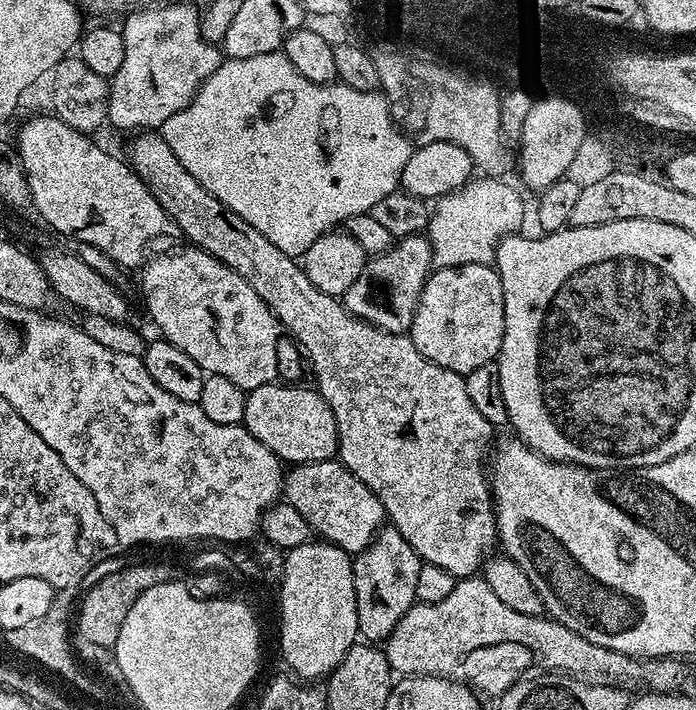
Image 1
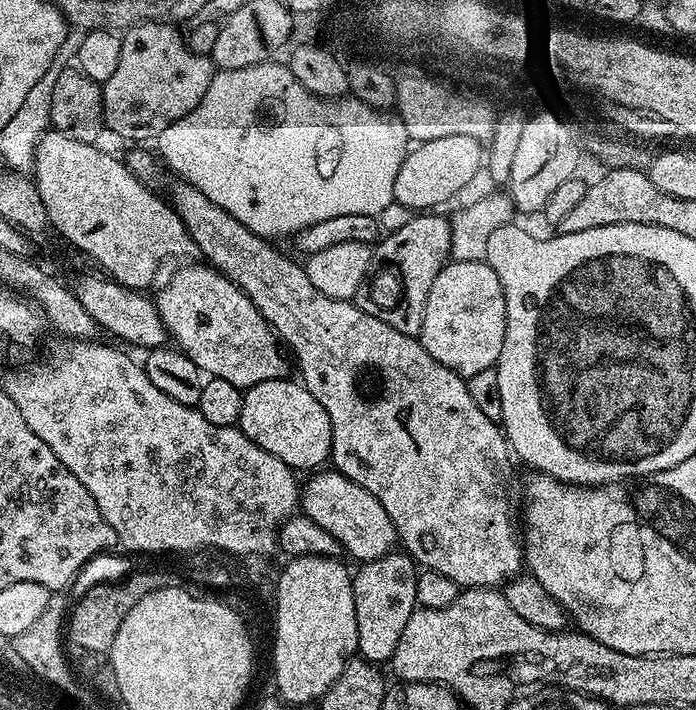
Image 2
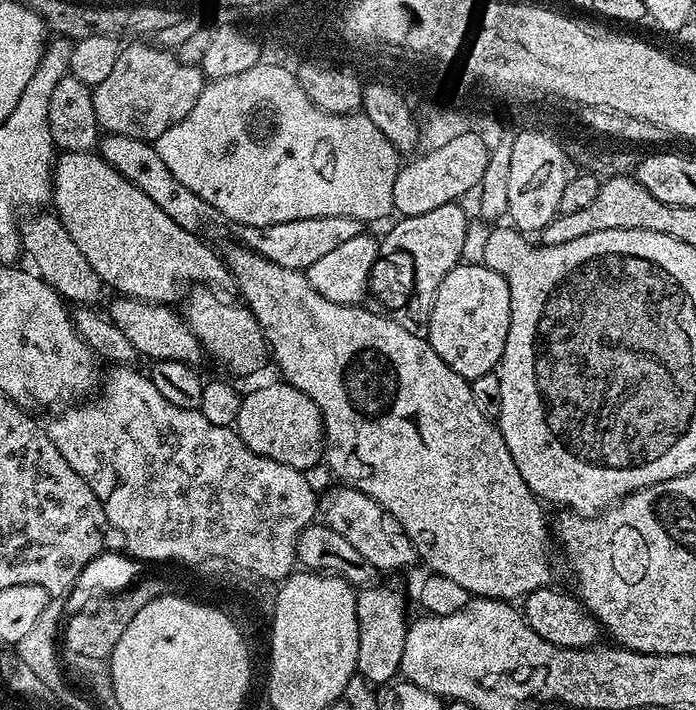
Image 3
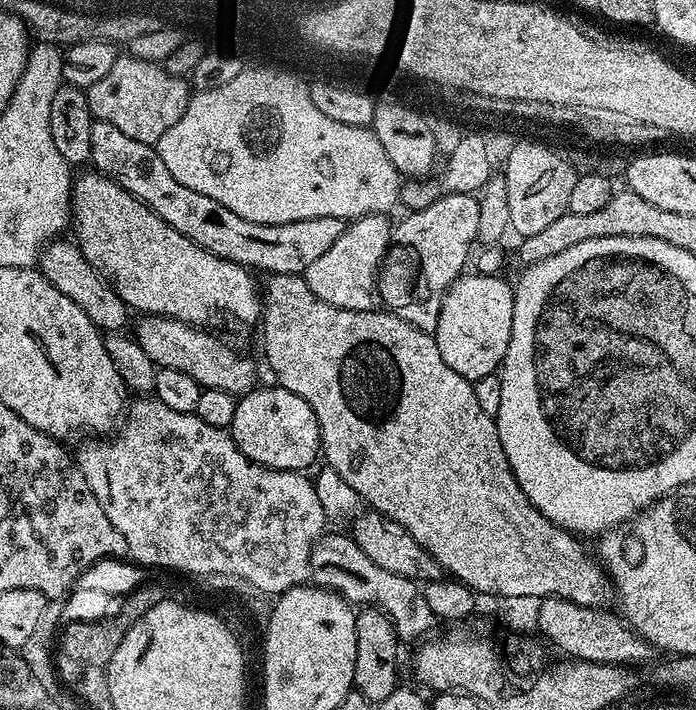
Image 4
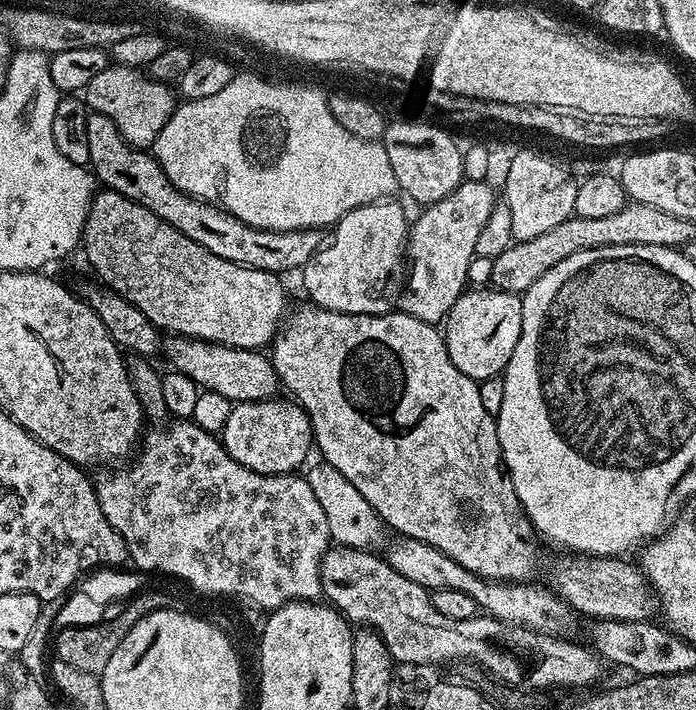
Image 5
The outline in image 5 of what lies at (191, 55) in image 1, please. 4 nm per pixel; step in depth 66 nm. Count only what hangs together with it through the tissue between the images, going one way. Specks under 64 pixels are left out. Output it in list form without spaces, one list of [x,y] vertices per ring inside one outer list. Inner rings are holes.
[[[113,63],[90,79],[82,91],[82,99],[91,111],[106,114],[106,118],[118,126],[118,134],[122,134],[127,144],[148,150],[155,145],[162,126],[166,126],[176,109],[178,100],[174,92],[172,97],[172,92],[169,85],[152,79],[143,71]]]

